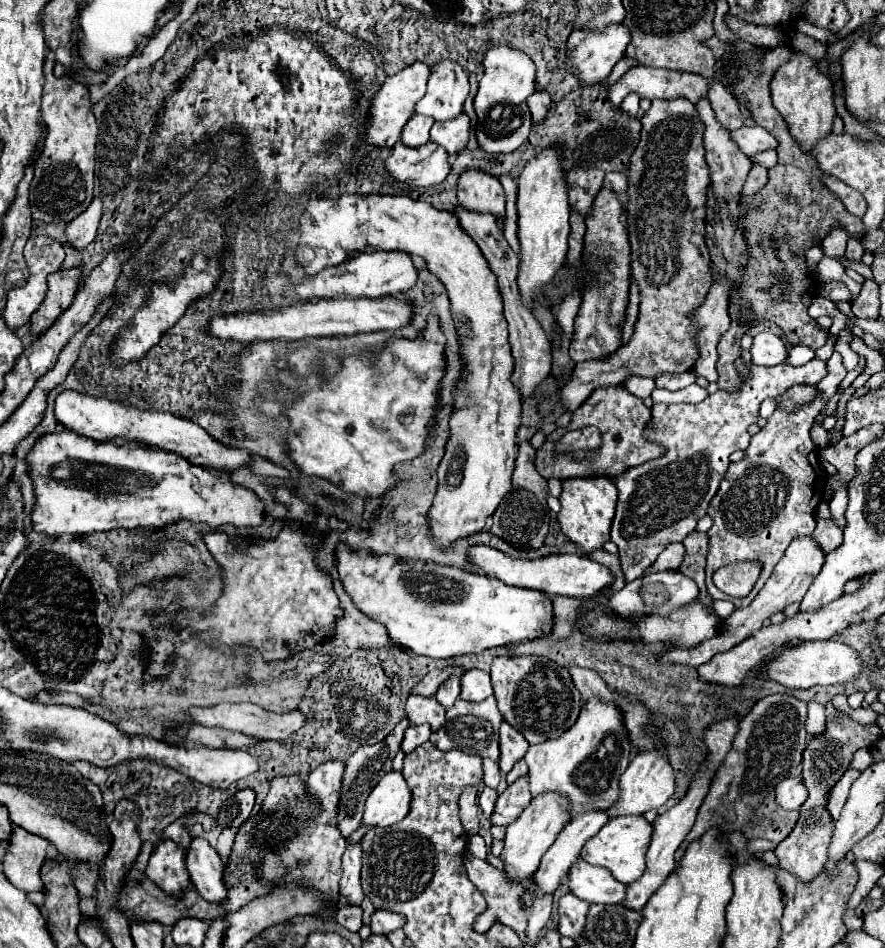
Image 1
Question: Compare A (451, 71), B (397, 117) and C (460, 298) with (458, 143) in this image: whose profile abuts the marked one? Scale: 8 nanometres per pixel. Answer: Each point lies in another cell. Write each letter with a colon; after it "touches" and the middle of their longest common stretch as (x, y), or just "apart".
A: touches (449, 119)
B: apart
C: apart

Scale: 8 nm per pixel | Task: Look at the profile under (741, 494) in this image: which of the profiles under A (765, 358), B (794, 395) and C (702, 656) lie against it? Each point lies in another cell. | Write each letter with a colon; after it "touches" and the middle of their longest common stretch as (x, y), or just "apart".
A: apart
B: touches (803, 405)
C: touches (772, 571)

